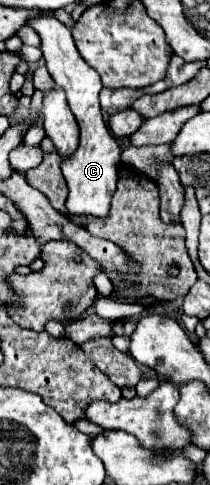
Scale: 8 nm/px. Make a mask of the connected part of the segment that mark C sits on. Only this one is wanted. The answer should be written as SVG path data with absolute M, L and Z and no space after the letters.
M41 16L31 20L29 24L35 28L41 36L41 52L47 62L47 70L53 76L55 84L61 86L67 94L67 102L71 112L77 118L77 124L81 128L81 138L77 150L61 160L61 172L69 186L69 198L67 208L71 214L91 214L91 216L107 216L109 214L109 202L115 192L117 184L117 170L121 166L121 148L115 140L115 136L105 126L101 106L99 106L99 92L101 92L101 78L99 74L81 58L81 54L75 48L71 30L61 24L57 18Z

